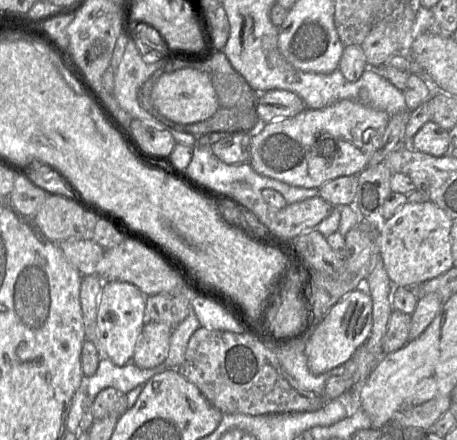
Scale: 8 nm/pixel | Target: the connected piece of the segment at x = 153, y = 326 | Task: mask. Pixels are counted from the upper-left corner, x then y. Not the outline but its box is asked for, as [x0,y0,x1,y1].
[132,321,172,369]

